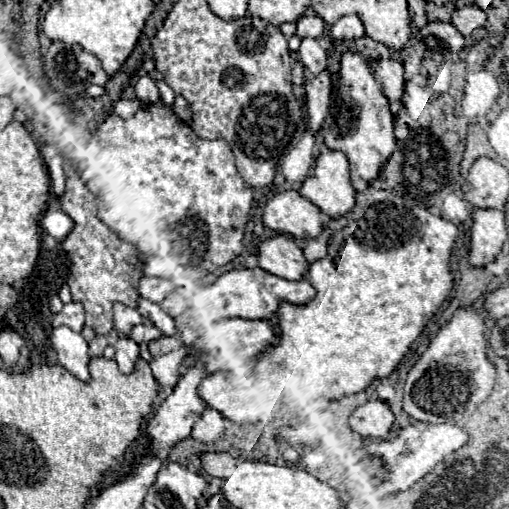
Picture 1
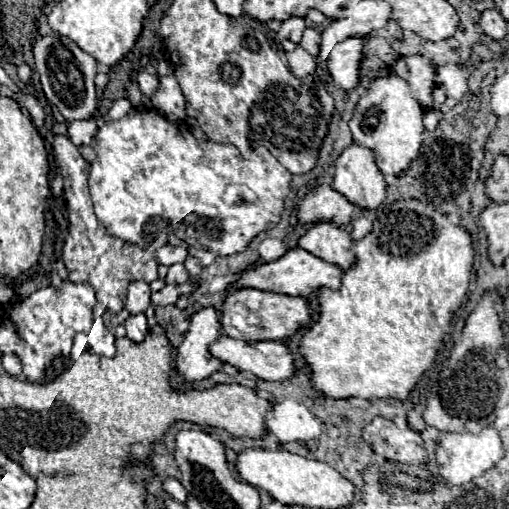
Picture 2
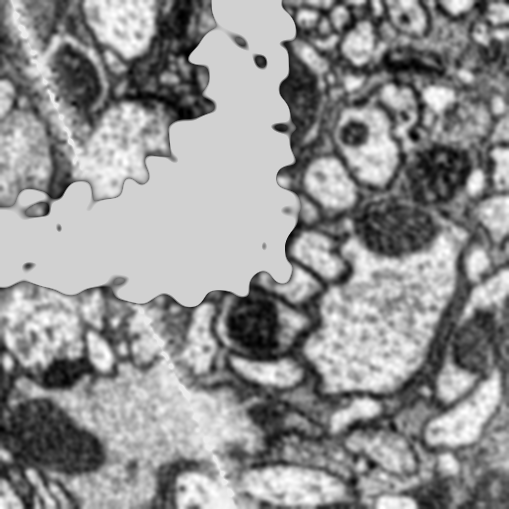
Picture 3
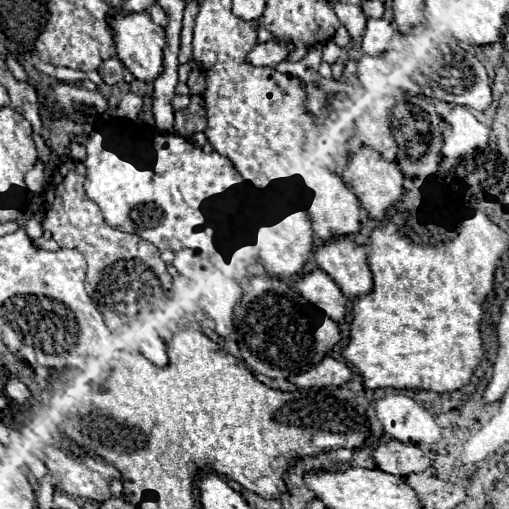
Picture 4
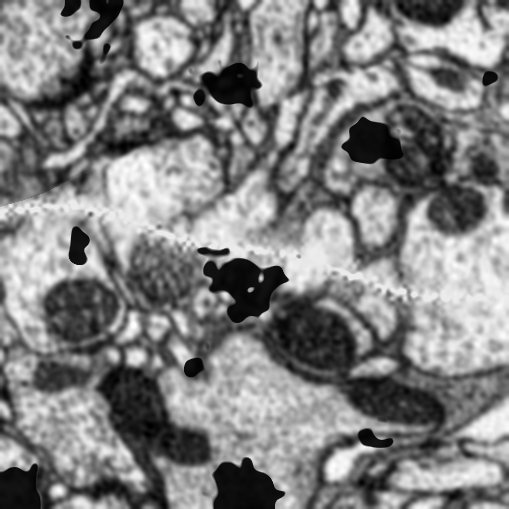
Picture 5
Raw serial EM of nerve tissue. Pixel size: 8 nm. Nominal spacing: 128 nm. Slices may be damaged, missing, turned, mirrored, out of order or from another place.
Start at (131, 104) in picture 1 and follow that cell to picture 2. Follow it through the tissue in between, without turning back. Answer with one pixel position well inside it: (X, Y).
(124, 107)

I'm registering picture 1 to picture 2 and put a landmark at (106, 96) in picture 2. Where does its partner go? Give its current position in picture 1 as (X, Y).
(104, 101)

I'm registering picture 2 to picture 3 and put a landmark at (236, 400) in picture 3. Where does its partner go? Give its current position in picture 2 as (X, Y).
(250, 389)

